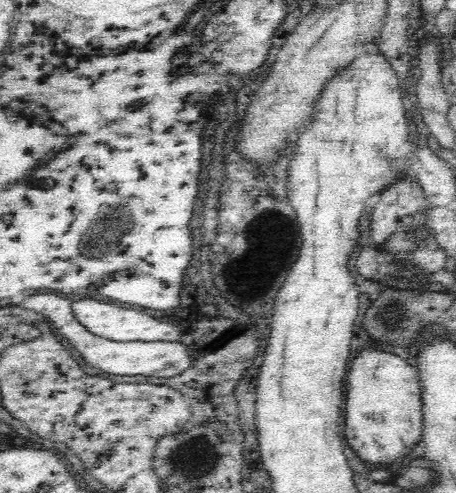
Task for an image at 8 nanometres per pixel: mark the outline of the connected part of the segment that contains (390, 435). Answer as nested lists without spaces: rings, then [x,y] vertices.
[[[362,350],[346,376],[344,433],[352,452],[372,464],[390,464],[402,454],[414,454],[422,434],[422,398],[416,370],[396,354]]]

